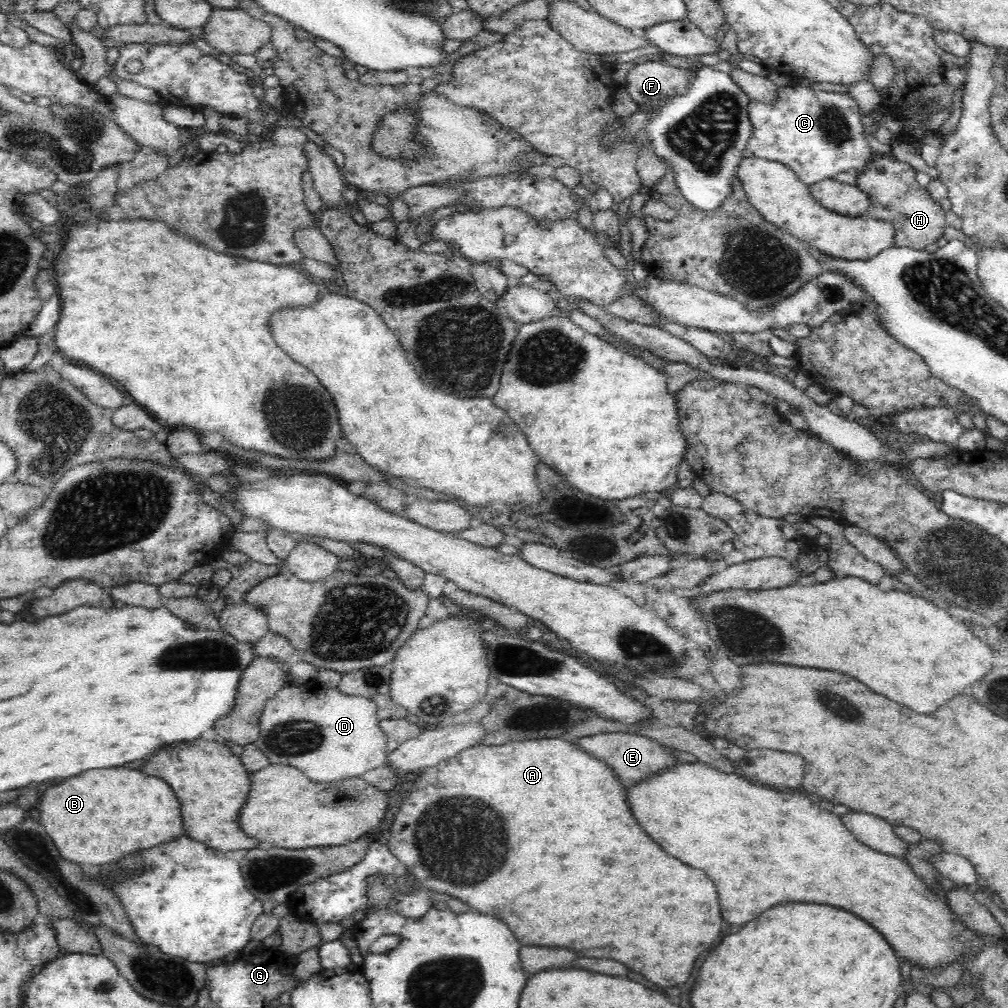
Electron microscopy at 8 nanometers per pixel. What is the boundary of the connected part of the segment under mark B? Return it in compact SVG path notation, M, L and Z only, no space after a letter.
M92 768L82 772L80 776L70 776L60 780L56 786L44 790L40 796L38 810L40 823L50 832L48 836L60 848L60 854L65 859L82 864L108 864L110 860L120 860L130 852L142 851L142 848L152 848L160 842L180 837L185 834L183 819L180 816L180 802L172 792L166 780L150 776L142 770L132 768Z

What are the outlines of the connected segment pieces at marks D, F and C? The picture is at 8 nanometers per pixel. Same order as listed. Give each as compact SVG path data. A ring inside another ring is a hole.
M316 679L298 686L288 684L266 703L255 743L272 764L295 766L313 781L332 782L354 778L387 762L388 735L379 725L377 710L375 700L347 695L338 686L327 685Z
M637 61L624 84L637 106L655 112L676 96L684 96L696 80L699 65L668 66L662 62Z
M794 81L779 87L771 101L751 100L748 116L751 135L746 152L756 158L784 164L790 171L794 171L800 182L808 186L827 178L838 178L838 174L846 171L857 171L866 166L873 155L860 119L859 104L847 94L814 90Z

